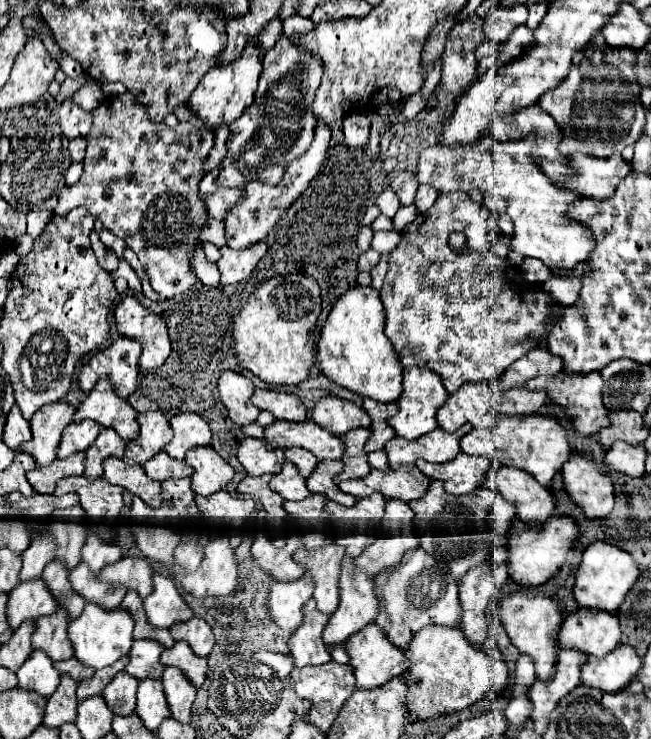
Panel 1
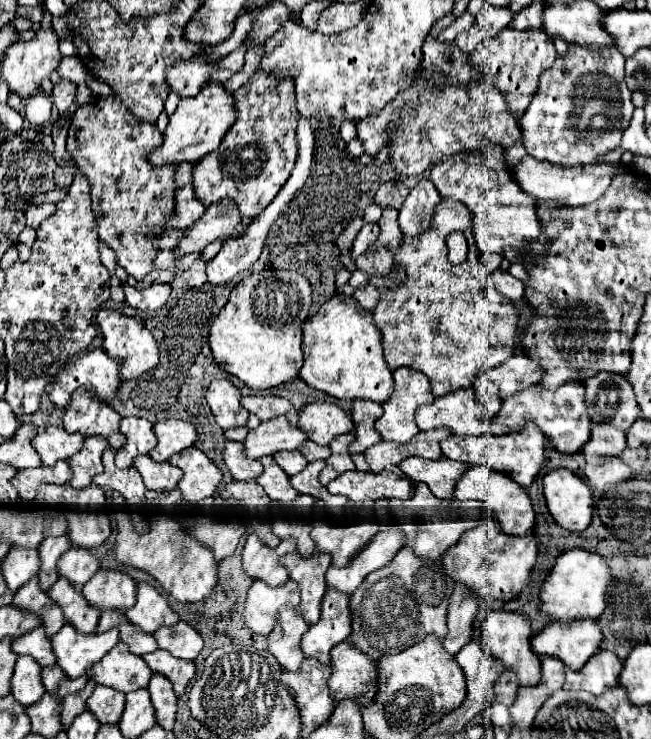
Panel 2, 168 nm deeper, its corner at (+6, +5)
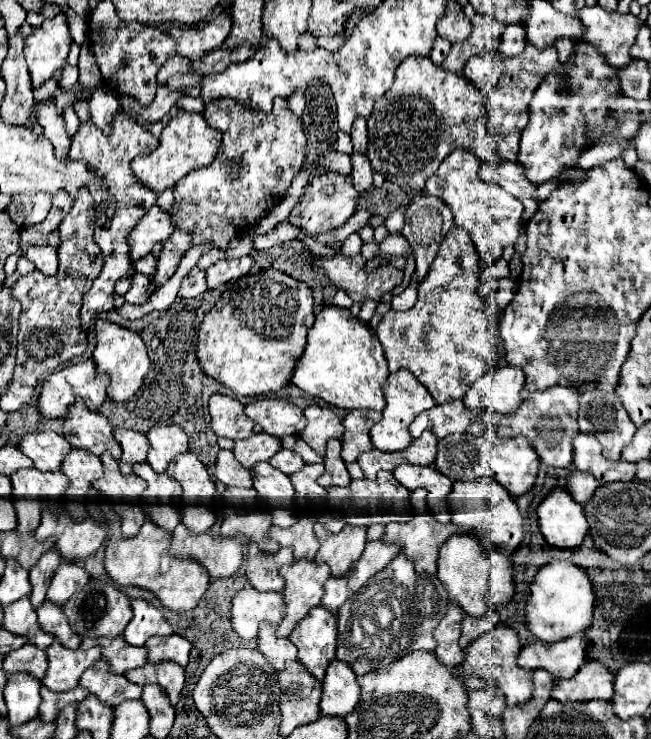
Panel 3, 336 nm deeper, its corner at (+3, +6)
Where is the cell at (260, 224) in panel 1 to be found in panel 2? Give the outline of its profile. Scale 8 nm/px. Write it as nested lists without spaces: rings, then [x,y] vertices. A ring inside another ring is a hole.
[[[228,201],[228,205],[210,205],[206,213],[190,229],[186,229],[184,237],[178,241],[176,257],[200,253],[208,243],[232,237],[240,231],[244,231],[242,219],[236,209],[232,209],[232,201]]]

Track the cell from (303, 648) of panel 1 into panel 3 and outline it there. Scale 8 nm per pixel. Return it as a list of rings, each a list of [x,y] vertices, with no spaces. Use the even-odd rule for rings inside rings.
[[[263,622],[259,628],[259,650],[271,660],[275,670],[283,670],[289,660],[297,660],[295,644],[289,642],[289,638],[279,638],[275,636],[277,632],[277,622]]]

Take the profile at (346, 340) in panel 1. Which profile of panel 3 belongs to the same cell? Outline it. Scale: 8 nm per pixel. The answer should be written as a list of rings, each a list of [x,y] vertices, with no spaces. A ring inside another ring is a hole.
[[[327,306],[315,316],[315,324],[309,328],[305,352],[295,366],[291,382],[311,396],[319,396],[325,402],[339,408],[385,408],[383,386],[387,382],[389,368],[375,332],[351,316],[349,310],[339,306]]]

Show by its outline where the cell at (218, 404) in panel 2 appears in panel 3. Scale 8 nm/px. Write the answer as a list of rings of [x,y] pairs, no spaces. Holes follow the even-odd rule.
[[[213,394],[209,398],[209,414],[217,436],[237,440],[253,434],[255,422],[245,416],[243,404],[237,398],[231,398],[227,394]]]

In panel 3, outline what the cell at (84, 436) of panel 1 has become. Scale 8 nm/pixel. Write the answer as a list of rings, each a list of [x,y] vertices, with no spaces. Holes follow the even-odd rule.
[[[49,428],[25,434],[19,442],[19,448],[35,462],[35,468],[41,472],[59,470],[67,452],[71,452],[71,444],[67,444],[67,440],[61,434]]]

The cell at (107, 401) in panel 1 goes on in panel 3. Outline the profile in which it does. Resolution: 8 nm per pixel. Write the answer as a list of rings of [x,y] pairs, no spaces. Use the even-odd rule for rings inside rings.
[[[77,400],[69,408],[63,426],[63,436],[73,448],[85,448],[97,456],[109,450],[115,460],[121,458],[121,448],[113,438],[111,422],[101,412],[89,410],[83,400]]]

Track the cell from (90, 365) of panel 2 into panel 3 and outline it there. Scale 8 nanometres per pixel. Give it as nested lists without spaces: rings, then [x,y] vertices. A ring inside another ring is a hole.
[[[91,358],[47,376],[47,380],[43,382],[41,394],[39,394],[39,412],[45,418],[67,416],[67,410],[75,402],[77,396],[83,398],[87,408],[91,410],[97,410],[107,400],[107,376],[99,376],[99,372],[95,372],[95,362]]]

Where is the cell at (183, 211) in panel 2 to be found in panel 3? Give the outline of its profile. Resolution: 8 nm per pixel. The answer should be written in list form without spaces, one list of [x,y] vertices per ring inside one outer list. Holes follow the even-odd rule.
[[[155,204],[143,216],[143,220],[139,220],[131,236],[127,238],[131,246],[131,258],[139,260],[141,256],[145,256],[147,252],[151,252],[153,244],[167,240],[167,236],[171,236],[173,230],[175,230],[175,224],[171,218],[171,210],[163,210]]]

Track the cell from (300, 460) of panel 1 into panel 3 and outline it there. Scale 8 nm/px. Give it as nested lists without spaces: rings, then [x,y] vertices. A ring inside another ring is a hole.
[[[285,448],[279,450],[279,452],[269,460],[269,464],[275,466],[277,470],[281,470],[281,472],[287,474],[287,476],[291,476],[293,472],[297,472],[297,470],[301,470],[301,468],[305,466],[303,458],[301,458],[297,452],[285,450]]]

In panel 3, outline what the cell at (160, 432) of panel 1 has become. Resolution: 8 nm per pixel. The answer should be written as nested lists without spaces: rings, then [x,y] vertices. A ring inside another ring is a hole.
[[[119,428],[115,430],[115,440],[121,444],[123,448],[123,456],[119,460],[119,468],[121,474],[131,474],[133,464],[143,462],[147,458],[149,452],[149,440],[143,432],[137,430],[129,430],[129,428]]]

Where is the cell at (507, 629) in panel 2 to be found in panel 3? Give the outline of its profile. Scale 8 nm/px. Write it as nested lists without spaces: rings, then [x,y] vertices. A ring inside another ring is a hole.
[[[499,622],[495,628],[491,628],[481,638],[477,638],[473,644],[469,644],[467,658],[463,662],[463,672],[471,676],[481,676],[489,684],[495,684],[497,688],[501,688],[509,706],[527,702],[533,692],[533,684],[531,684],[533,672],[527,672],[527,668],[519,668],[517,664],[519,652],[521,652],[521,642],[519,642],[517,630]]]

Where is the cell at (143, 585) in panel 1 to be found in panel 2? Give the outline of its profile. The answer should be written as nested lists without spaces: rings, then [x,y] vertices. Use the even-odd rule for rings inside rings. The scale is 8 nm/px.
[[[98,571],[84,587],[82,597],[96,609],[128,611],[136,603],[136,581],[120,571]]]

